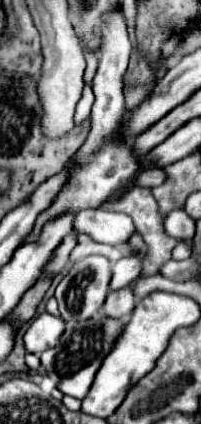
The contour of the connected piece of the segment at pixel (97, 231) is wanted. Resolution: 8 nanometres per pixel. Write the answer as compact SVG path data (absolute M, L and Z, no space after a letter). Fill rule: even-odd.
M84 209L76 215L72 223L72 233L88 235L96 243L118 247L124 245L134 231L136 229L132 229L132 221L128 221L124 213L102 209Z

